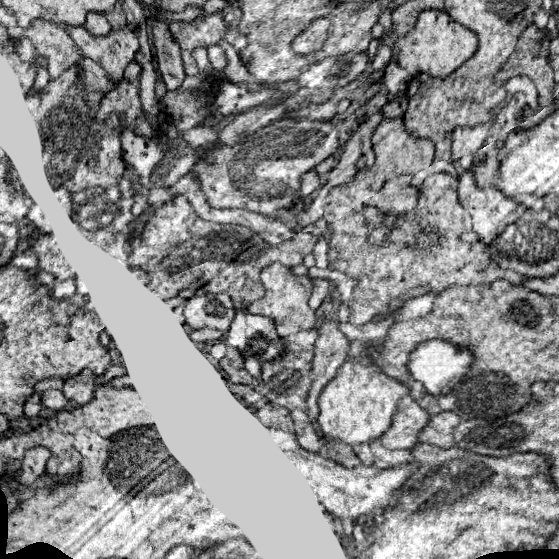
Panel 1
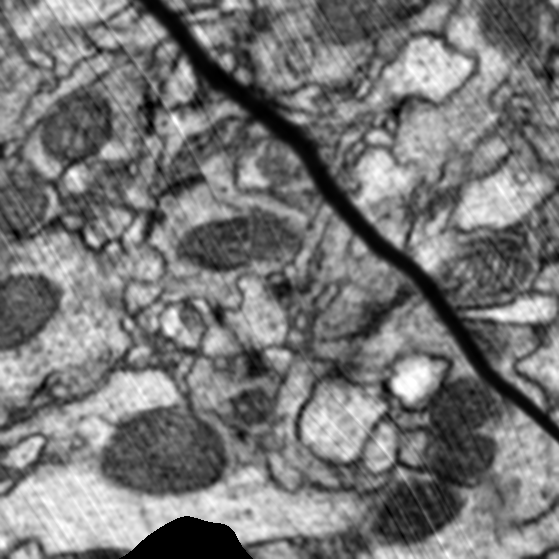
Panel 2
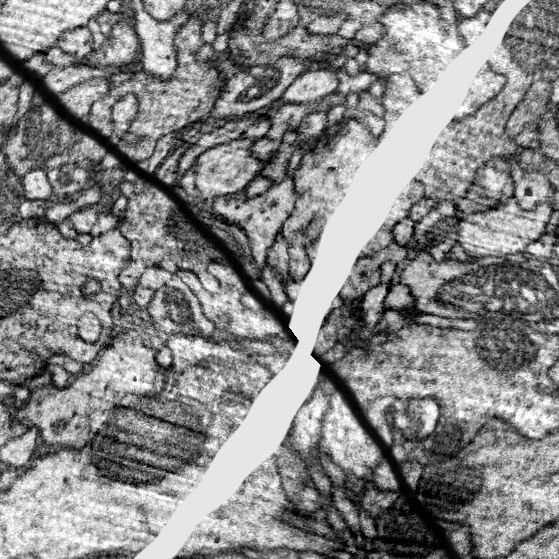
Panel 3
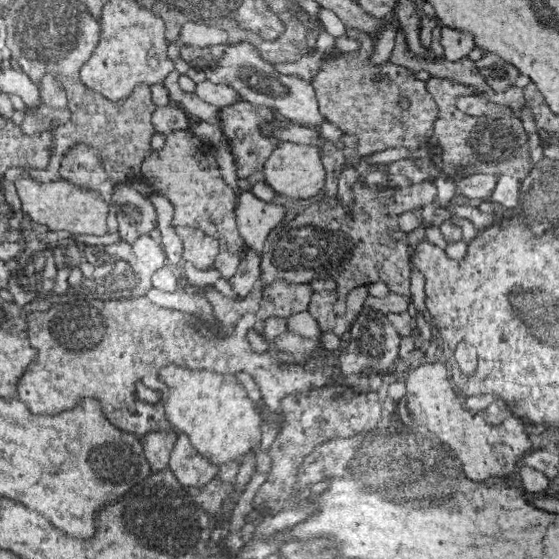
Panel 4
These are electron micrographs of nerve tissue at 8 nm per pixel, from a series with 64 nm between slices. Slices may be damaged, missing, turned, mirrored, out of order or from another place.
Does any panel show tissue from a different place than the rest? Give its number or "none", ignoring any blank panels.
none

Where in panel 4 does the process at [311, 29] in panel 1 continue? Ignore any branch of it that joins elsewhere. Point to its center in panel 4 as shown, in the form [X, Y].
[253, 17]

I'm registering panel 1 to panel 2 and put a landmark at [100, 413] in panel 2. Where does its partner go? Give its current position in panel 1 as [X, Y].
[90, 425]

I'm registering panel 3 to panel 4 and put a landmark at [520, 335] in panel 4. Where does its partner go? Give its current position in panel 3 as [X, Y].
[25, 307]

